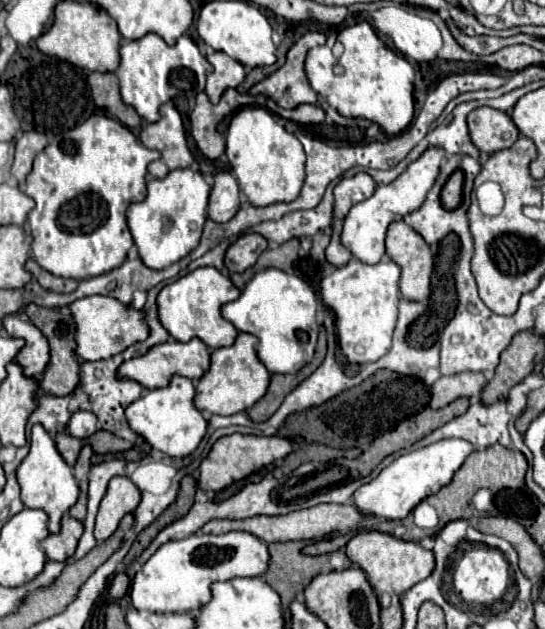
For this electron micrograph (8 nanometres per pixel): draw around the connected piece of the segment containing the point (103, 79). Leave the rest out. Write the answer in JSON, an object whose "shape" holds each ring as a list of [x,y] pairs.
{"shape":[[[91,73],[89,75],[91,97],[99,109],[103,109],[109,117],[115,117],[119,123],[127,127],[137,127],[141,123],[135,109],[125,105],[119,95],[119,81],[115,73]]]}

